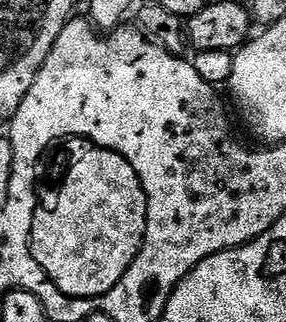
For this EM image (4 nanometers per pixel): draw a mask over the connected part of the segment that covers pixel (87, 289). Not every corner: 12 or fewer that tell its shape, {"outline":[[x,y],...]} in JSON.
{"outline":[[52,139],[28,259],[92,301],[134,269],[144,193],[108,145]]}

